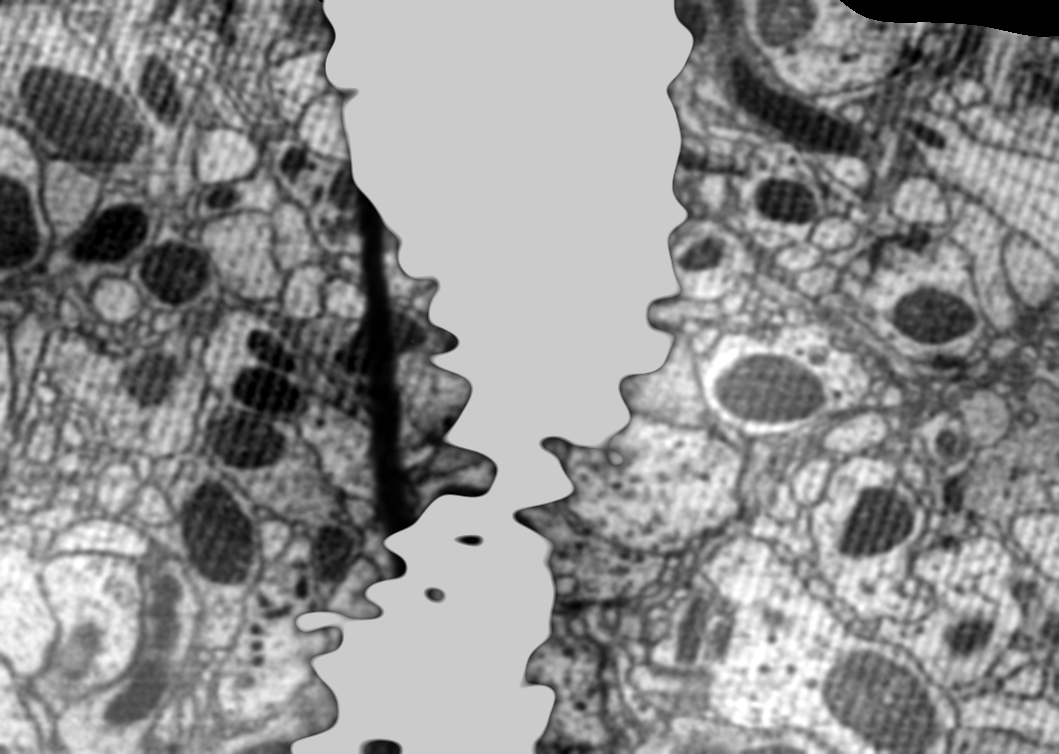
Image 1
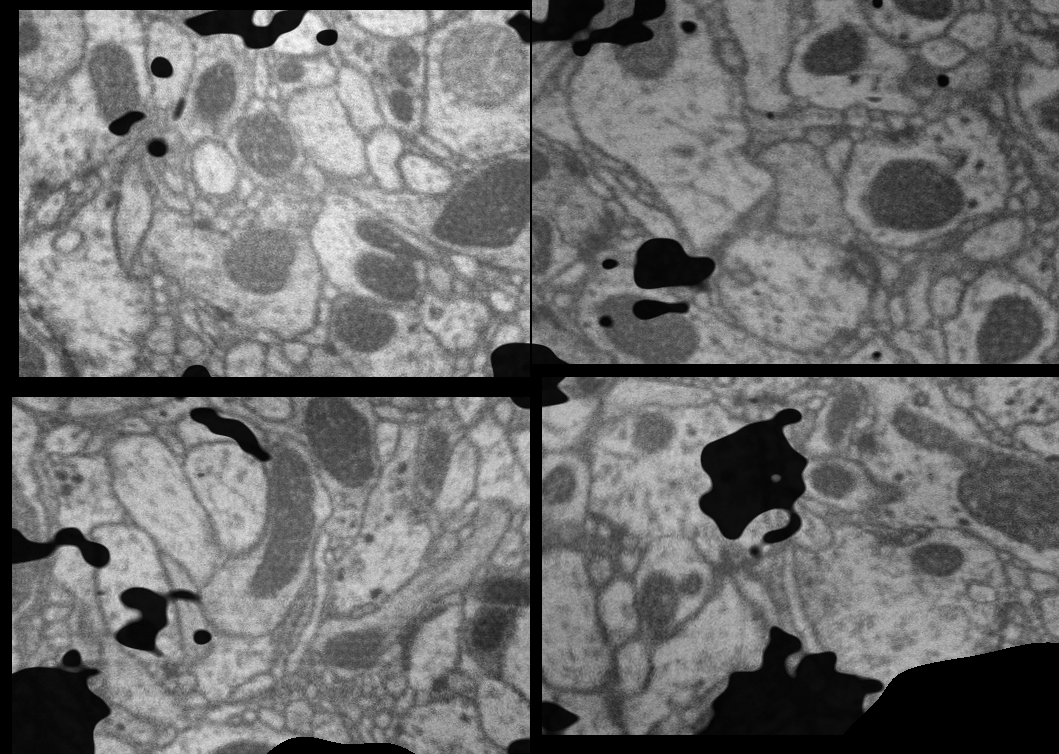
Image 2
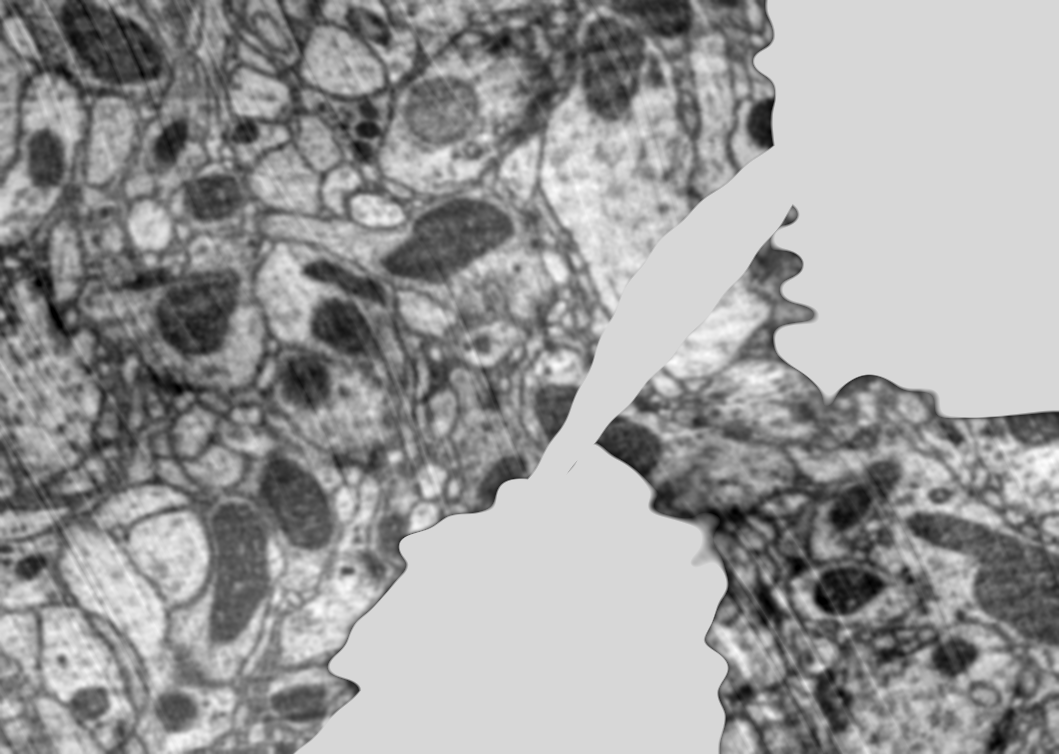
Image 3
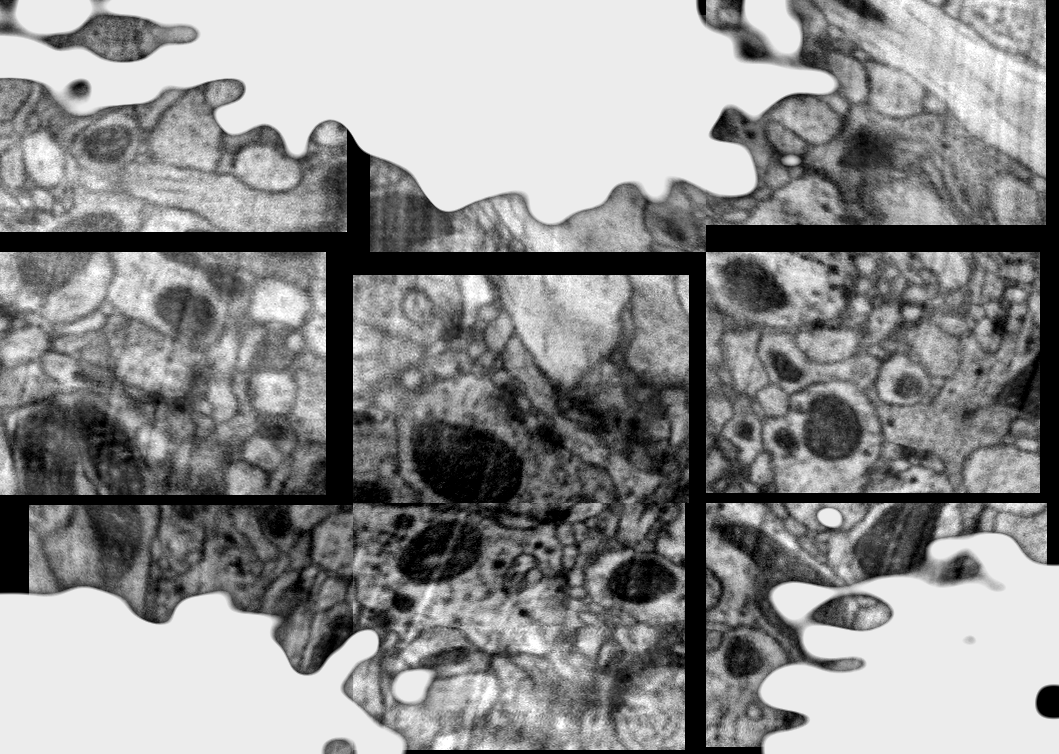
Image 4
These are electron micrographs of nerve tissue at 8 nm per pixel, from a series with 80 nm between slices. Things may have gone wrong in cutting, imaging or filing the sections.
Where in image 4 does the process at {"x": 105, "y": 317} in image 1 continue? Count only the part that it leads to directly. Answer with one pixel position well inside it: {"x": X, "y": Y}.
{"x": 45, "y": 161}

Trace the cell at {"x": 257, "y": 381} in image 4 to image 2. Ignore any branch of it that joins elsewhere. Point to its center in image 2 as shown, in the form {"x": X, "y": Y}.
{"x": 509, "y": 338}

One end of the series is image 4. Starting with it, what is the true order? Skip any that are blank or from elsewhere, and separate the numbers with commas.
4, 3, 2, 1

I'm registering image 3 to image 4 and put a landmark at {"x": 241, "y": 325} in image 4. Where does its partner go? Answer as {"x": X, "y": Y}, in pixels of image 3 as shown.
{"x": 403, "y": 345}

